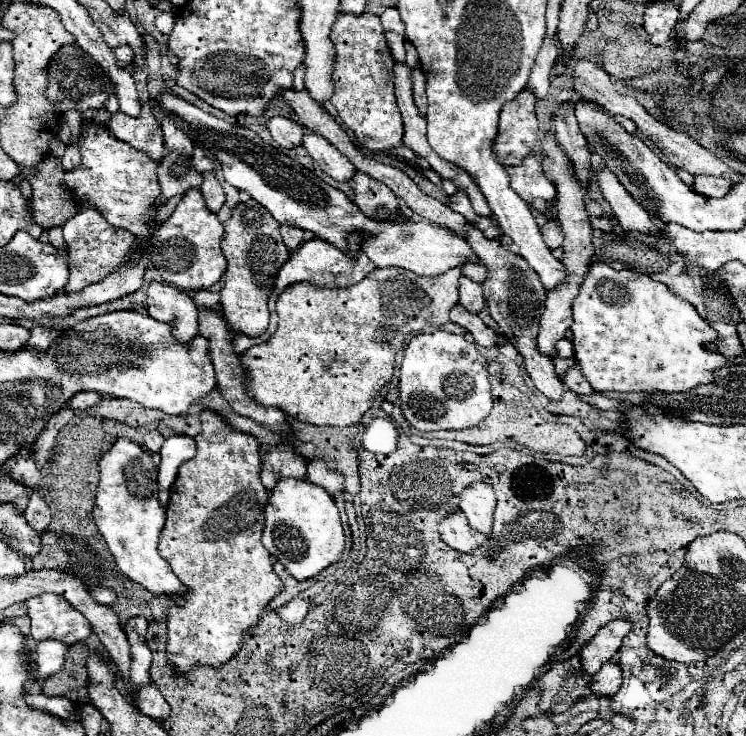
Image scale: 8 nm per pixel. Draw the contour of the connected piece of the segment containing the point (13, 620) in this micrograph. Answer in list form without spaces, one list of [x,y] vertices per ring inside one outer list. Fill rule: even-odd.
[[[22,615],[22,617],[8,617],[8,619],[4,619],[2,623],[4,623],[4,625],[14,625],[14,627],[18,627],[24,637],[30,635],[30,619],[28,619],[28,615]]]

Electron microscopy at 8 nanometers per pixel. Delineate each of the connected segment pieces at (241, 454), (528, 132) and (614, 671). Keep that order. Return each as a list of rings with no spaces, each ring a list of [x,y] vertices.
[[[202,411],[202,431],[196,435],[196,457],[182,463],[178,479],[170,487],[168,519],[160,533],[158,551],[170,563],[176,577],[190,587],[184,607],[172,607],[168,611],[168,661],[176,671],[184,673],[194,663],[222,665],[238,649],[242,633],[256,625],[264,607],[282,591],[282,581],[272,569],[270,553],[262,545],[264,507],[268,491],[260,483],[260,449],[252,435],[238,433],[226,425],[226,421],[212,413]]]
[[[524,89],[512,103],[506,103],[500,111],[500,127],[494,149],[498,161],[504,167],[520,165],[536,145],[538,119],[534,113],[534,105],[534,95]]]
[[[604,663],[602,669],[592,677],[590,691],[598,697],[612,697],[622,685],[622,671],[616,663]]]

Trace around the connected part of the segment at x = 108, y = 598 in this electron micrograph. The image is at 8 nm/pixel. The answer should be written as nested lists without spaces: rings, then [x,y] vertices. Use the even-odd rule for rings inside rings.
[[[96,587],[94,591],[90,591],[90,595],[92,595],[92,599],[96,599],[96,603],[102,603],[106,607],[114,605],[114,597],[116,597],[116,593],[108,587]]]

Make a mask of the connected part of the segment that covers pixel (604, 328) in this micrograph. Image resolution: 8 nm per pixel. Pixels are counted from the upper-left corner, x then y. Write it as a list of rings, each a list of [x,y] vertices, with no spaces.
[[[602,261],[590,263],[590,271],[572,303],[572,317],[574,323],[570,329],[574,333],[574,357],[594,391],[688,391],[700,383],[710,383],[712,371],[728,363],[722,355],[704,349],[704,343],[716,339],[716,331],[688,301],[672,295],[664,283],[634,269],[616,271]]]

